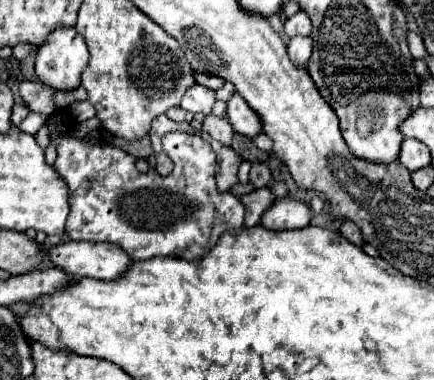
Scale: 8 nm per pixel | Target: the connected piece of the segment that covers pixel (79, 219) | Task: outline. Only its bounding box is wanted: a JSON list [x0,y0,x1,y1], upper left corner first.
[20,80,244,260]

